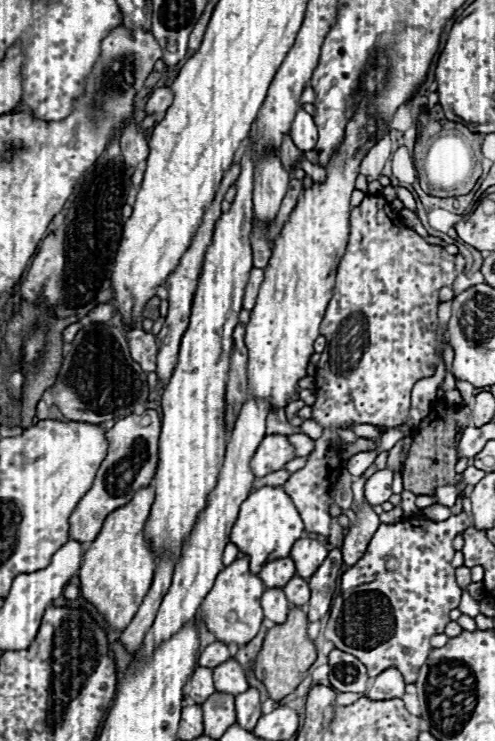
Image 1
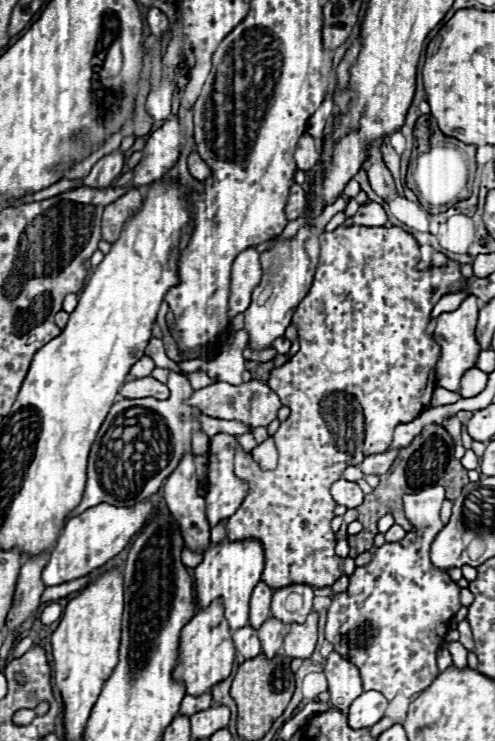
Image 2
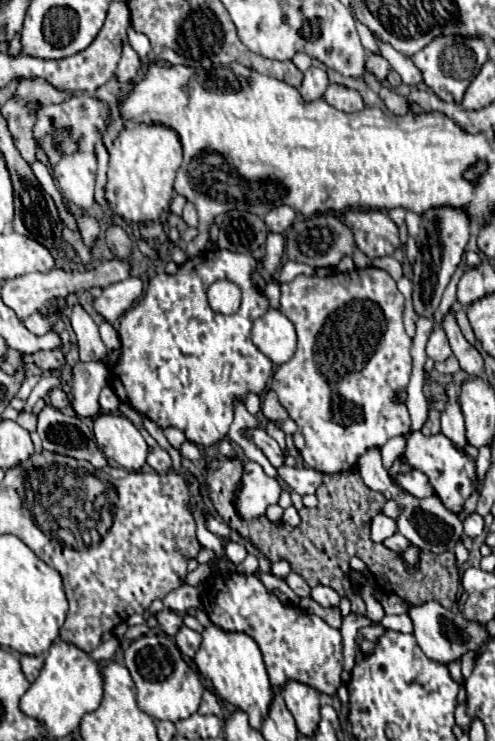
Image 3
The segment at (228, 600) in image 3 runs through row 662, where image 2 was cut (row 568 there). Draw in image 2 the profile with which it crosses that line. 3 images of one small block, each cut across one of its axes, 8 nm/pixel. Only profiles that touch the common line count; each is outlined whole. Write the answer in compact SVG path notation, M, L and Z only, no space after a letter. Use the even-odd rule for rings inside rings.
M340 226L332 232L322 232L320 234L320 260L316 266L316 274L314 274L314 282L310 292L306 294L306 298L298 304L292 324L298 328L300 334L300 350L296 356L290 358L288 364L274 368L268 380L268 386L280 396L282 404L286 404L292 414L288 416L286 422L280 424L278 432L274 434L274 442L278 448L278 466L274 470L262 470L258 466L258 462L252 458L250 452L246 452L240 444L236 448L234 454L234 472L244 478L250 484L250 492L244 498L242 506L236 510L236 514L232 514L226 522L226 532L228 532L228 540L246 540L246 538L258 538L264 546L264 556L266 556L266 566L264 566L264 574L262 580L272 586L272 588L282 588L288 584L310 584L316 588L324 588L324 586L332 586L344 572L342 572L342 558L338 558L334 554L334 546L336 546L336 534L330 528L330 520L334 518L334 508L336 502L334 498L330 498L330 486L342 478L342 472L334 472L340 470L340 466L358 466L366 456L370 454L380 454L386 452L390 442L392 442L392 434L394 428L398 424L408 424L412 422L424 408L428 408L434 386L436 386L436 362L442 356L442 348L436 344L436 338L430 336L426 332L428 322L430 322L430 312L434 308L434 304L452 292L460 292L460 288L466 284L466 278L460 272L460 262L456 260L446 260L444 266L434 266L428 270L416 270L416 264L420 262L420 250L418 250L418 242L416 238L402 230L400 226L380 226L380 228L368 228L368 226Z

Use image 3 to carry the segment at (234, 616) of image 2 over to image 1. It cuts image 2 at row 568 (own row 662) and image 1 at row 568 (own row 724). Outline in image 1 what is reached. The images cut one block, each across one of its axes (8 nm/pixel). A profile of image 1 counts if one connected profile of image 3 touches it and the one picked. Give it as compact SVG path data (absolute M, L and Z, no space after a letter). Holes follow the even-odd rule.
M262 486L254 490L240 506L240 514L232 526L230 540L240 548L242 554L250 556L250 570L258 574L266 562L274 558L284 558L290 554L294 542L304 534L302 518L292 502L292 498L284 492L282 486Z

